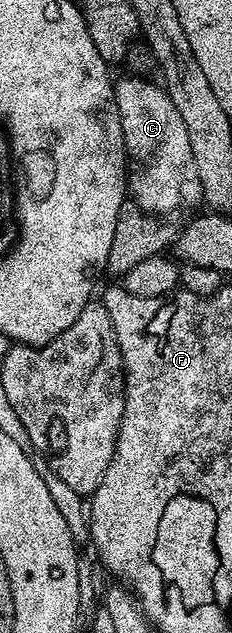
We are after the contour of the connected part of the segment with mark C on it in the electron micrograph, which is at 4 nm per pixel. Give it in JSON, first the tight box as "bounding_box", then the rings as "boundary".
{"bounding_box":[114,78,202,216],"boundary":[[[124,78],[114,82],[118,116],[122,120],[124,153],[128,155],[128,171],[133,175],[133,190],[147,214],[165,216],[201,205],[202,184],[194,166],[186,126],[163,85],[135,86]]]}

